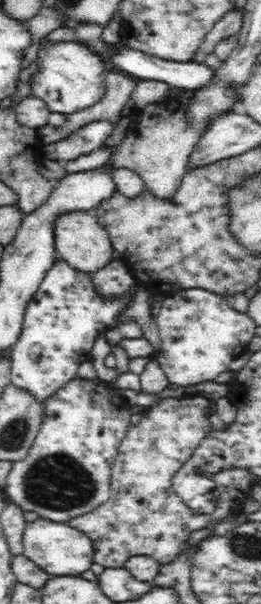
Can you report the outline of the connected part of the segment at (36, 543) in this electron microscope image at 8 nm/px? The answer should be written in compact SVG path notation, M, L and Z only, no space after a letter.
M43 518L26 524L23 531L23 554L53 576L76 576L90 569L94 562L94 546L86 533L65 522Z

